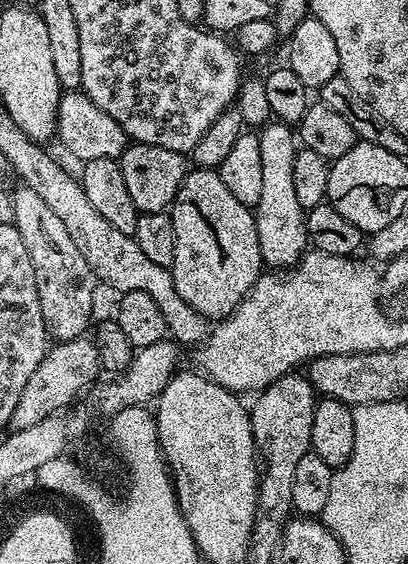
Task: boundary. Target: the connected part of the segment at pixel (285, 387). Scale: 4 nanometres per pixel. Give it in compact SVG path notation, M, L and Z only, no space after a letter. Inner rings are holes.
M290 372L276 378L270 386L256 395L257 403L249 410L249 423L253 443L263 463L257 488L257 508L262 515L290 513L291 484L295 480L295 467L311 450L311 424L315 420L315 408L319 395L301 372Z

